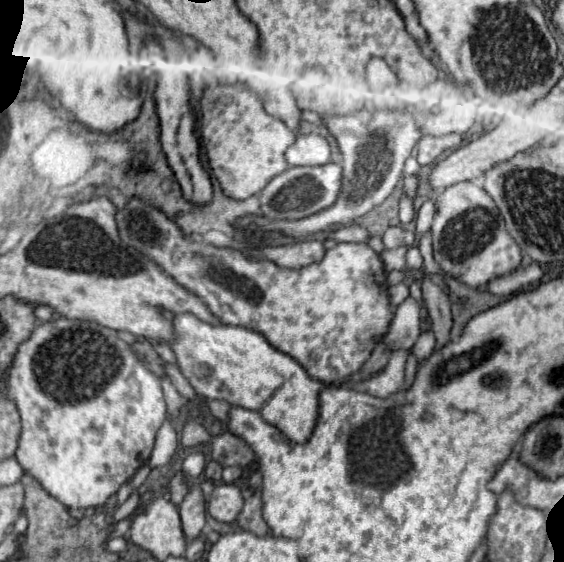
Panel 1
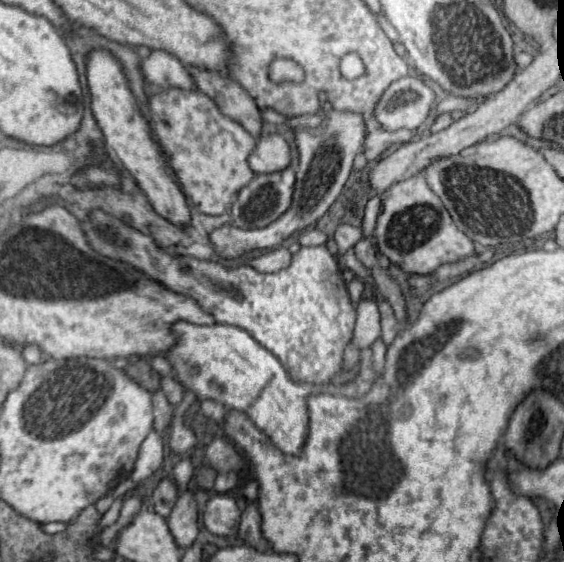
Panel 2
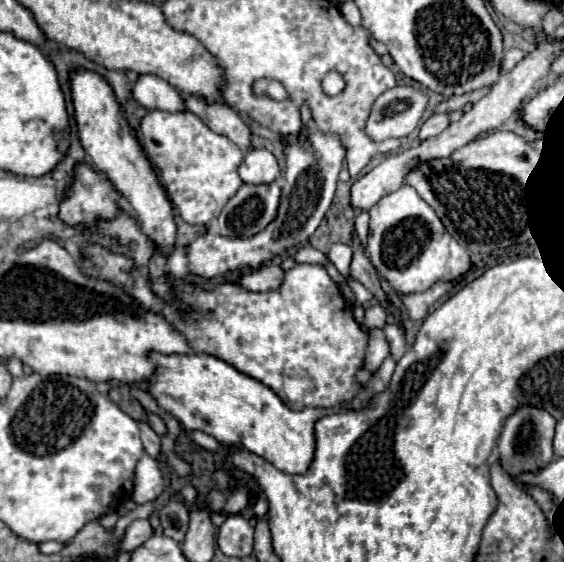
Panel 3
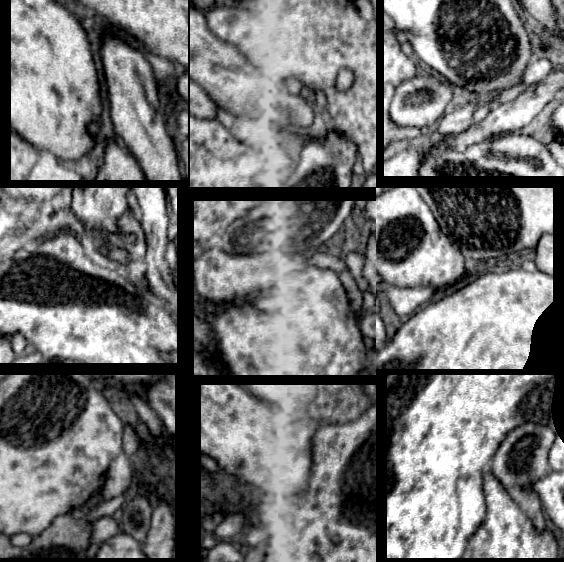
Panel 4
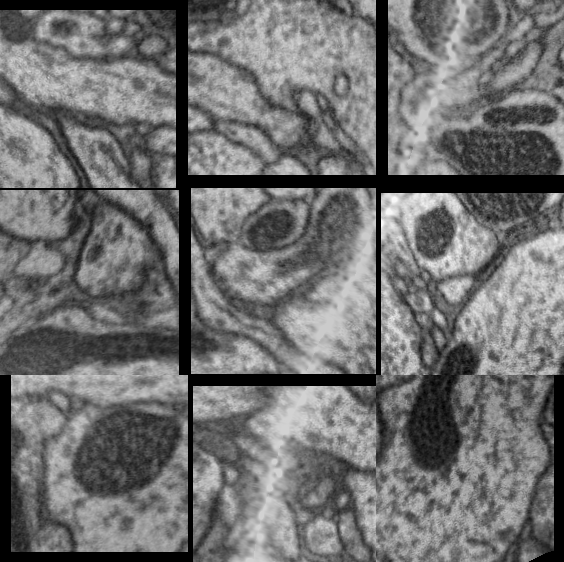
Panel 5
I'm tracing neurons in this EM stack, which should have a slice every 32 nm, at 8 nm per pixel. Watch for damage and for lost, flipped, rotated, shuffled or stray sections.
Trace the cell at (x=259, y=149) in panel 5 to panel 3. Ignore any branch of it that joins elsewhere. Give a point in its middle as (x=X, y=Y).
(x=222, y=119)

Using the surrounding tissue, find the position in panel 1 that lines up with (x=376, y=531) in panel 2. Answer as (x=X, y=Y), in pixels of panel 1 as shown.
(x=377, y=519)

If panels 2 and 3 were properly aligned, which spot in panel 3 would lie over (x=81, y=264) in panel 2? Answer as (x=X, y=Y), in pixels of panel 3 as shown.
(x=68, y=291)

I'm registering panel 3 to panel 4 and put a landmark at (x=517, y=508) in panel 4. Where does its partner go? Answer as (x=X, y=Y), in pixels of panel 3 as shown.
(x=529, y=499)

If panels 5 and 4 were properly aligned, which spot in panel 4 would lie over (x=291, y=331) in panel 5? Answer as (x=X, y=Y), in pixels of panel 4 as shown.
(x=231, y=341)

